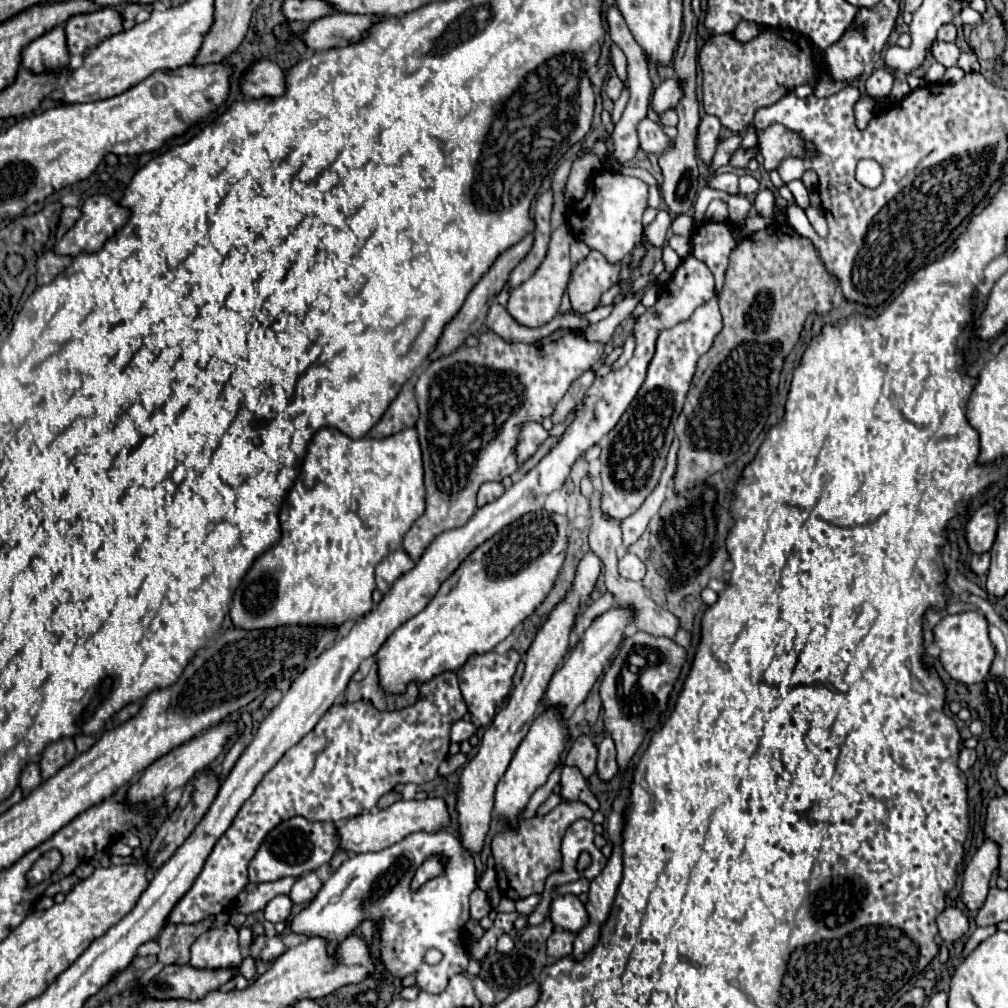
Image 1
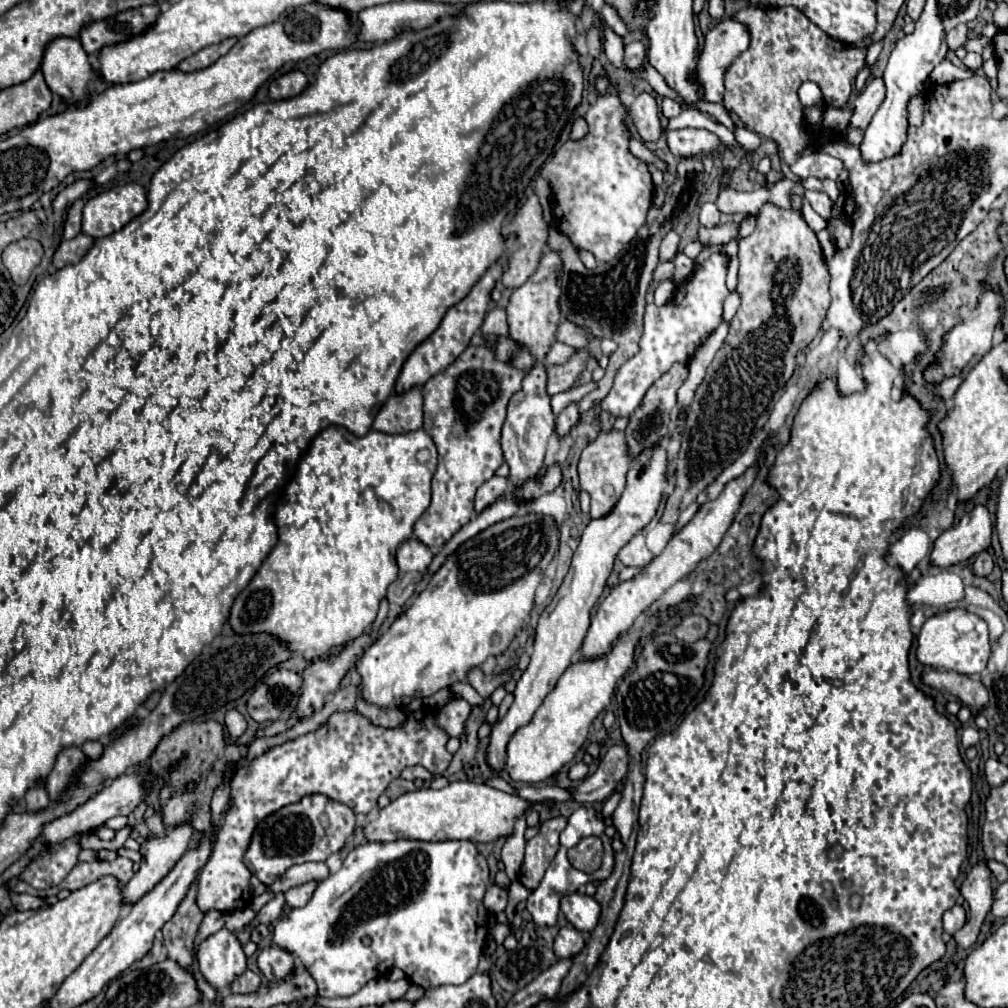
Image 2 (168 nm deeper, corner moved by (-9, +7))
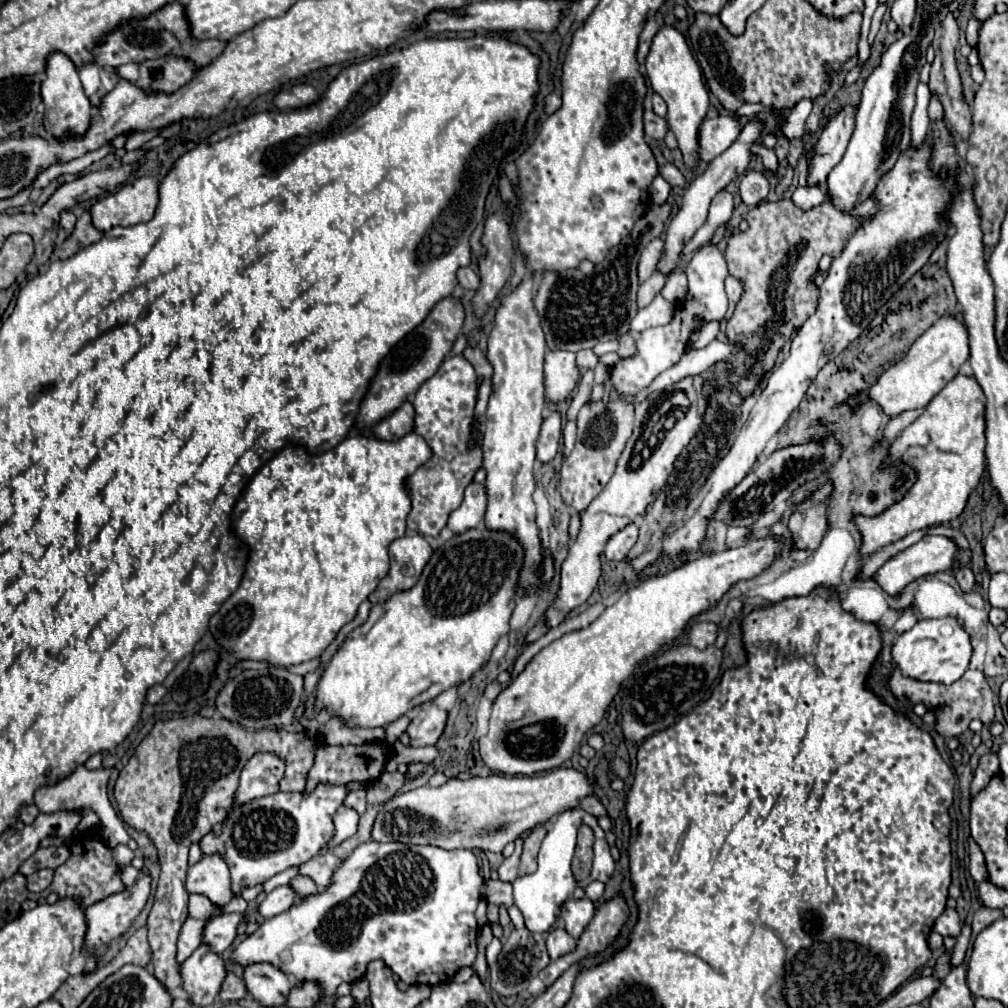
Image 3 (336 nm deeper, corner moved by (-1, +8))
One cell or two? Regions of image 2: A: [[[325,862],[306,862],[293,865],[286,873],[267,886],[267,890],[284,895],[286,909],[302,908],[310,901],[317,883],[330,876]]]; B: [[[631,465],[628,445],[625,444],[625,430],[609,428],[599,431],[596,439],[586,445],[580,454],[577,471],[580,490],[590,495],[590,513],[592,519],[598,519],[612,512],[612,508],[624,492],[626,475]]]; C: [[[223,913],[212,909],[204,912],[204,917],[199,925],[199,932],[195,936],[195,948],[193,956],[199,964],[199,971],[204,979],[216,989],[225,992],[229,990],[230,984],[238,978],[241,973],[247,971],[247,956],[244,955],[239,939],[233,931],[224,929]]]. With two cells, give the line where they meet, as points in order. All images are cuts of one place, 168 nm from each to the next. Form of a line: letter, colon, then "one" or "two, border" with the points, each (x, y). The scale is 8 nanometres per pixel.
A: two, border (316, 884), (309, 880), (297, 886), (291, 886), (282, 893)
B: one
C: two, border (222, 928), (210, 934), (198, 946), (196, 958)

